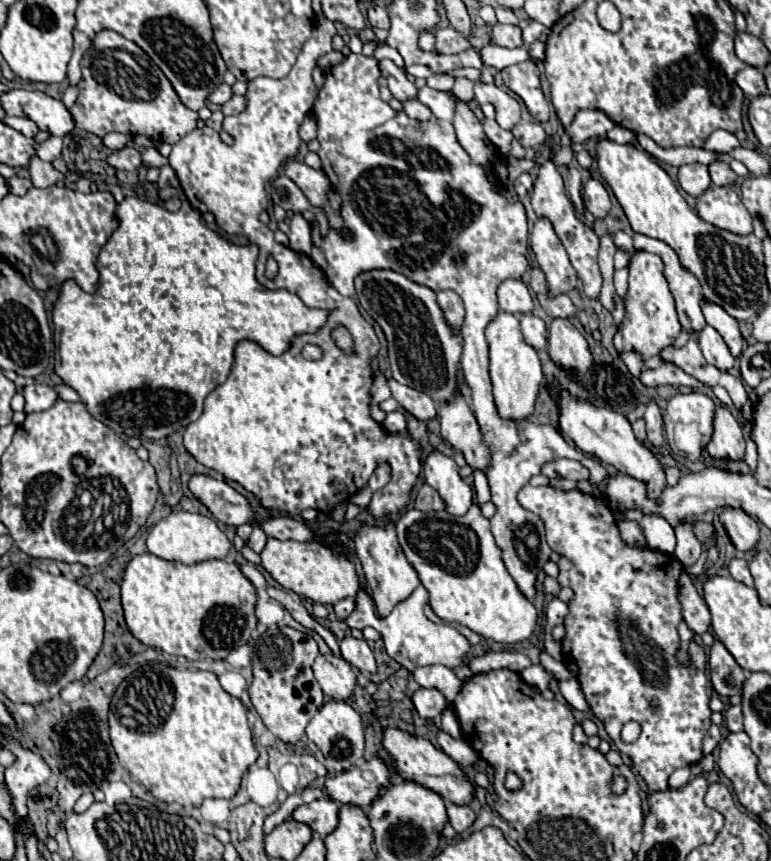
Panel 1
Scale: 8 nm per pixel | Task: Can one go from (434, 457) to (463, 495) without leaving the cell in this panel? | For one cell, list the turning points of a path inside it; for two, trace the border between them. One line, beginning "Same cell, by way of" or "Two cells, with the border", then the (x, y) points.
Same cell, by way of (454, 480)

